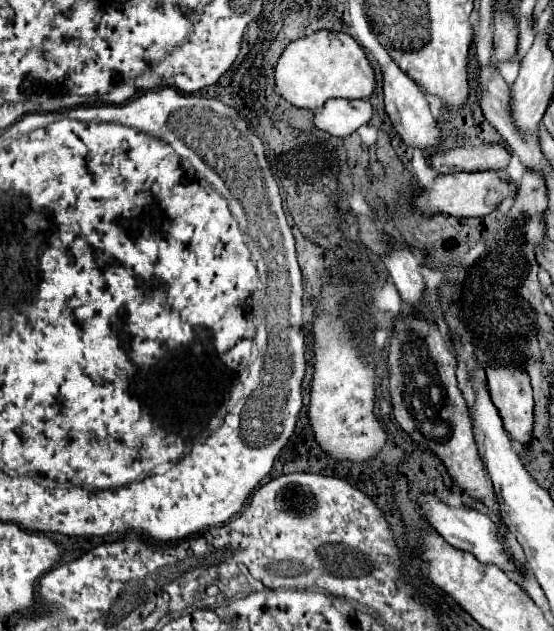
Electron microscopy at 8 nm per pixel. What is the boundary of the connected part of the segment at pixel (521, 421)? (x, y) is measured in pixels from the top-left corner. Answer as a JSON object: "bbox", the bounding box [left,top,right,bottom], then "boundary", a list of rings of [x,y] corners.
{"bbox":[488,365,534,445],"boundary":[[[494,365],[488,367],[488,387],[490,387],[490,397],[504,421],[506,433],[518,441],[520,445],[528,445],[532,439],[532,427],[534,427],[534,417],[532,417],[532,387],[530,387],[530,377],[524,373],[524,369],[518,369],[516,365]]]}

